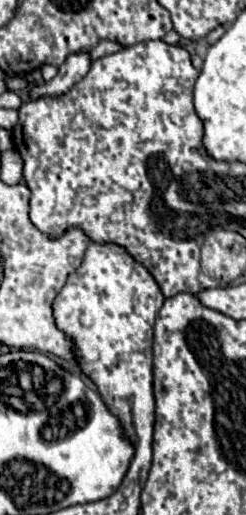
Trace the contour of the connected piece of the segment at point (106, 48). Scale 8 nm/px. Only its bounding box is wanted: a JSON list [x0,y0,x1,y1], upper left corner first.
[90,41,123,61]

